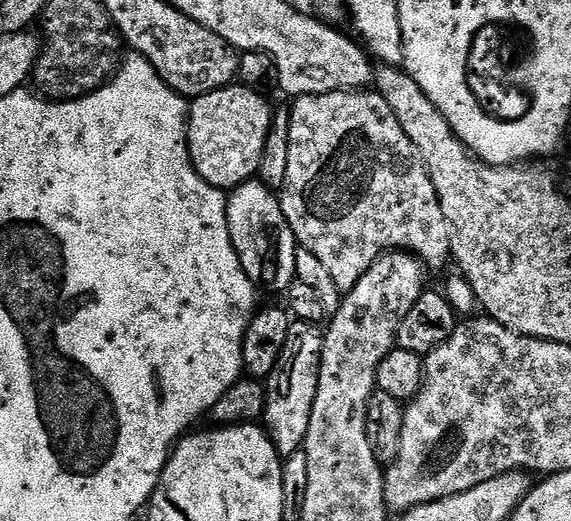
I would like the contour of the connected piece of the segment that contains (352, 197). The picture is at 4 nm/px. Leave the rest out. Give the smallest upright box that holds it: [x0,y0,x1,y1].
[279,92,452,291]

